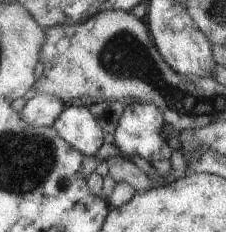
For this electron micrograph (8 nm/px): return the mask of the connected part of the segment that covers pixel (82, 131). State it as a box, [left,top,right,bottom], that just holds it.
[52,105,104,155]

